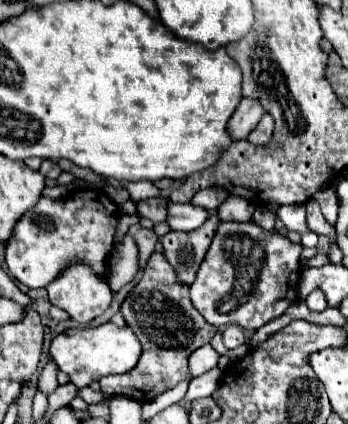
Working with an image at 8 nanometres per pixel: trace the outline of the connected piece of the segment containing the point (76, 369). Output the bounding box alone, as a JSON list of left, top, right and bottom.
[51,323,141,387]

